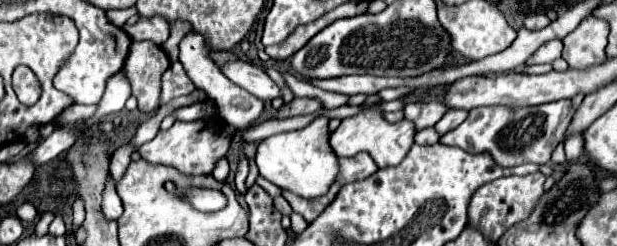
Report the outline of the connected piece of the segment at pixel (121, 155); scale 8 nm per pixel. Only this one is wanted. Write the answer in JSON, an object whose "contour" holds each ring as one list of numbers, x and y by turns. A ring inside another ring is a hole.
{"contour":[[120,146,114,156,112,156,112,164,110,164,110,174,112,174,112,180,118,184,118,180,124,176,124,170,128,168,130,164,130,154,134,152,132,146]]}

